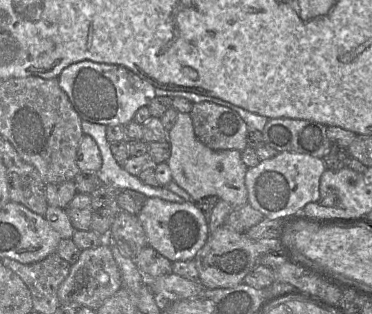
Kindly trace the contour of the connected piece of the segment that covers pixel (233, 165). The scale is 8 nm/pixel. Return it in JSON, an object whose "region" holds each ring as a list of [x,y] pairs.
{"region":[[[183,112],[177,113],[176,121],[167,133],[167,140],[170,144],[170,157],[166,163],[171,170],[172,180],[190,195],[190,200],[216,196],[232,207],[248,203],[245,185],[247,166],[240,151],[215,151],[208,148],[196,137],[189,113]]]}

